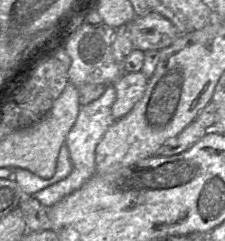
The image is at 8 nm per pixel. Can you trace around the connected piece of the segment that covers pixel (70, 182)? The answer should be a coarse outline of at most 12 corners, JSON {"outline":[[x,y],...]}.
{"outline":[[116,89],[81,106],[65,144],[71,173],[33,196],[51,207],[95,173],[95,150],[116,121]]}

